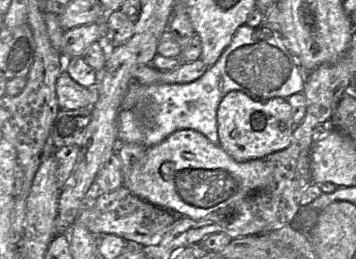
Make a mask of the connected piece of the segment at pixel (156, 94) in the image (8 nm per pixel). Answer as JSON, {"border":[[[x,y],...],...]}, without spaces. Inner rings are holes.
{"border":[[[262,20],[257,27],[241,25],[235,32],[230,44],[219,59],[197,80],[183,84],[141,84],[132,80],[122,99],[118,113],[118,145],[136,143],[145,148],[152,147],[173,132],[180,129],[192,129],[203,134],[213,144],[219,144],[217,132],[217,109],[223,97],[230,91],[241,91],[255,101],[265,102],[271,98],[289,96],[303,92],[306,73],[284,44],[281,33],[267,26]]]}

